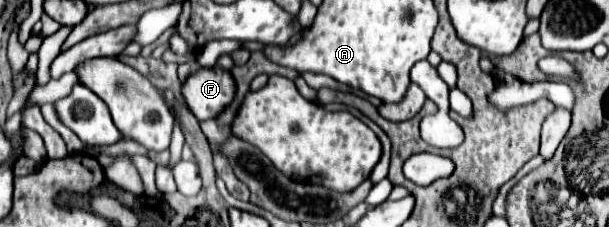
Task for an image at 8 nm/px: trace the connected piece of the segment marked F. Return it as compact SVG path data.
M221 66L197 68L181 86L185 104L197 120L209 120L217 116L231 100L235 92L235 80L231 72Z

